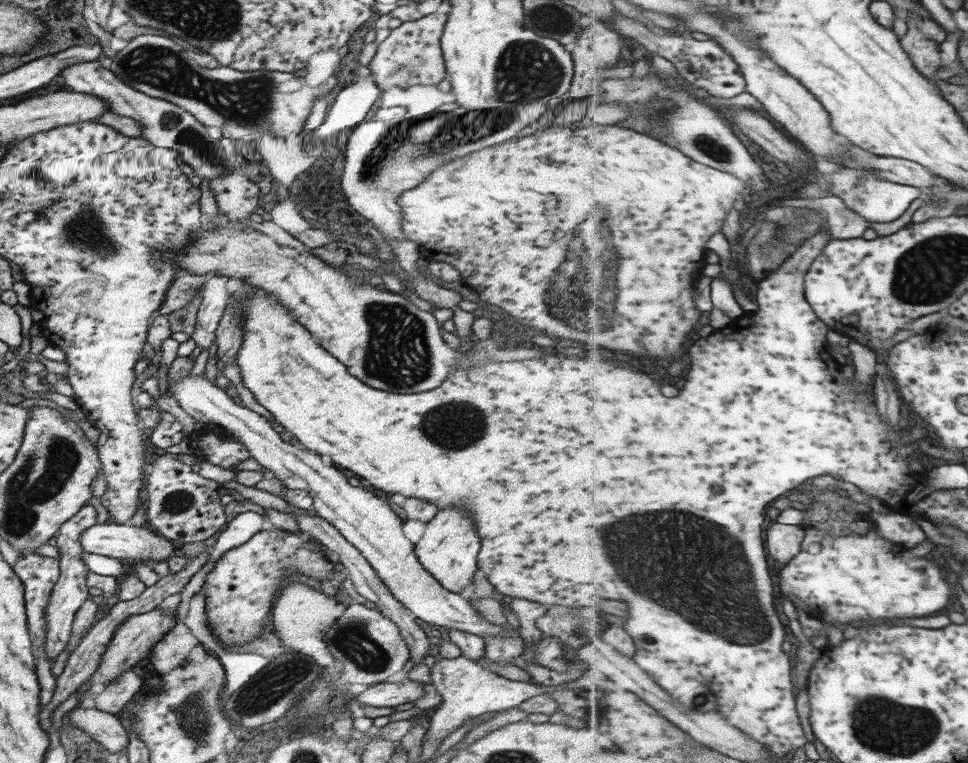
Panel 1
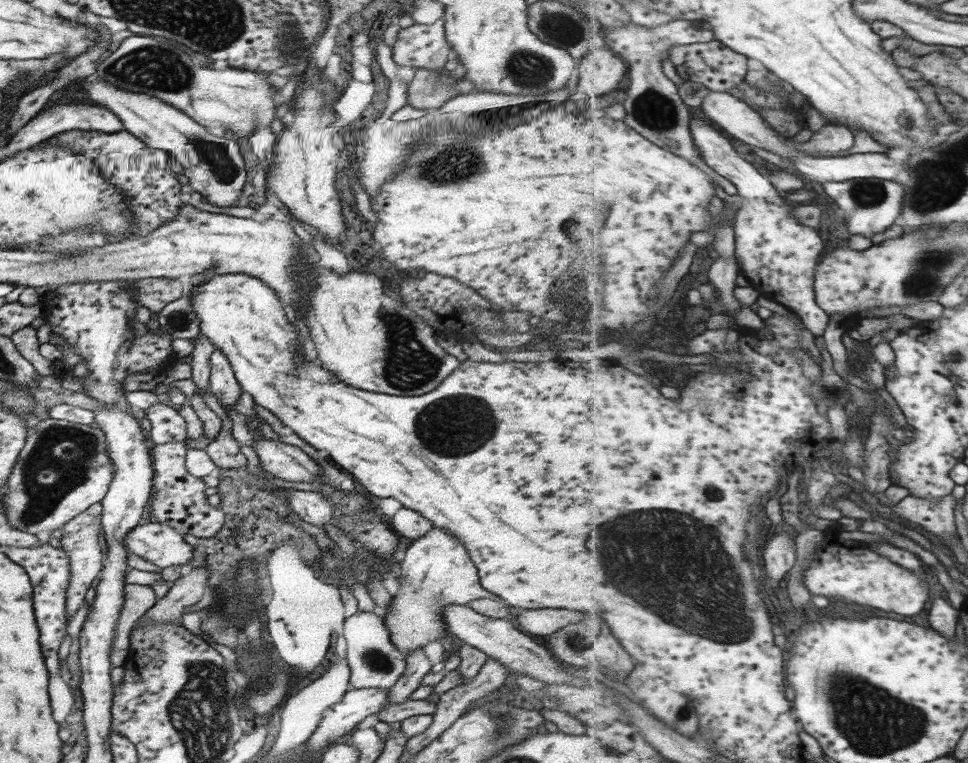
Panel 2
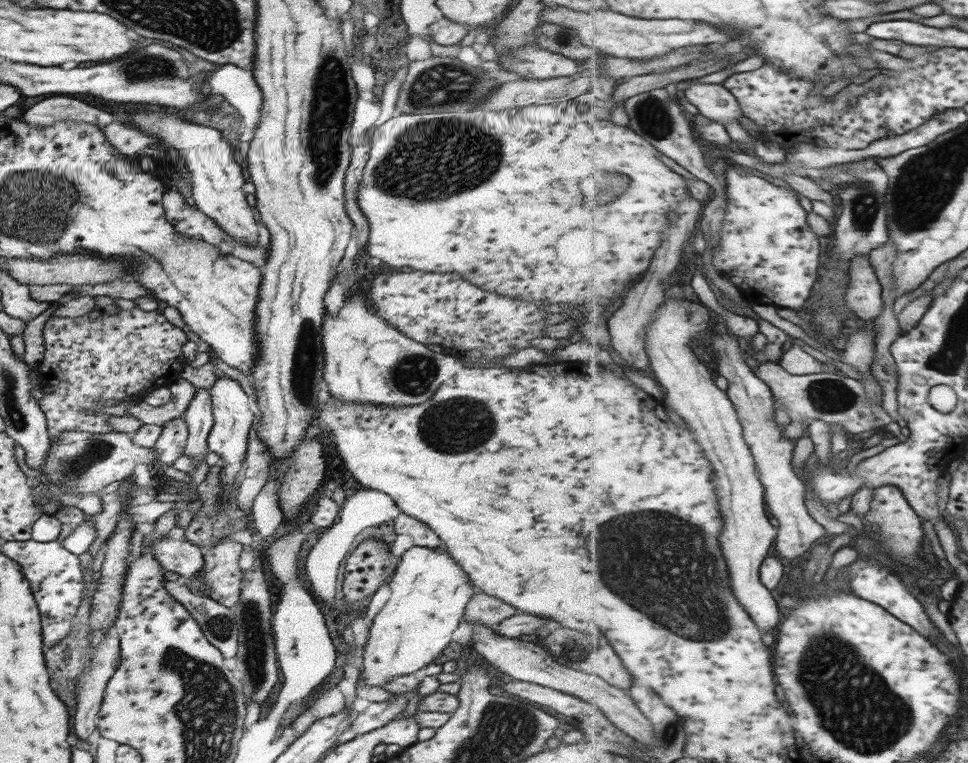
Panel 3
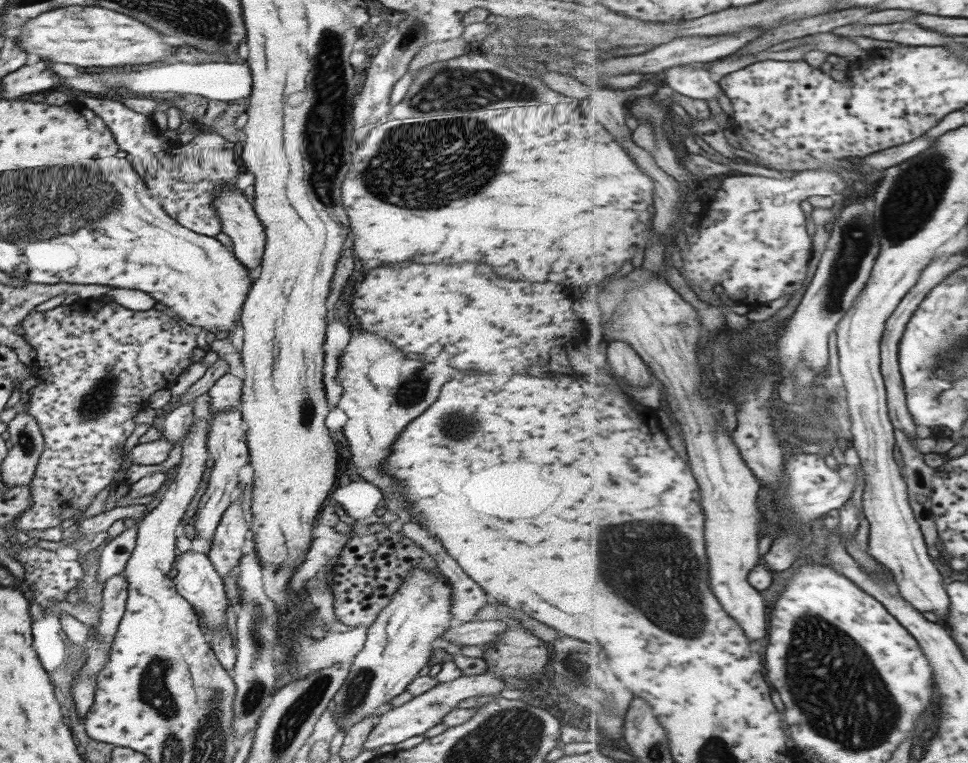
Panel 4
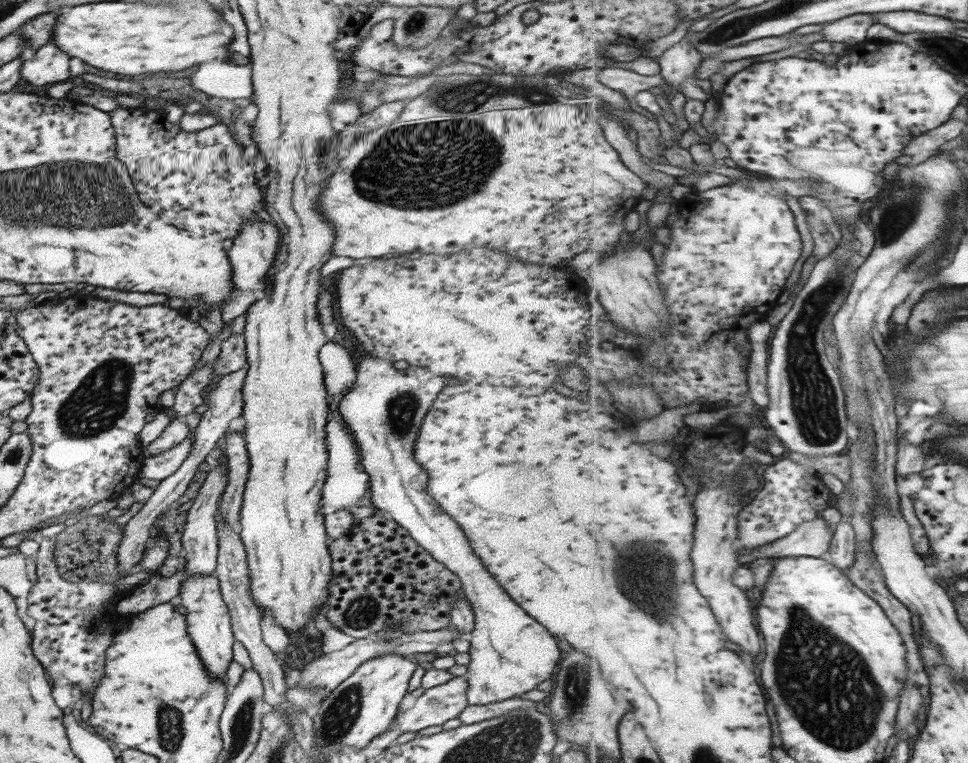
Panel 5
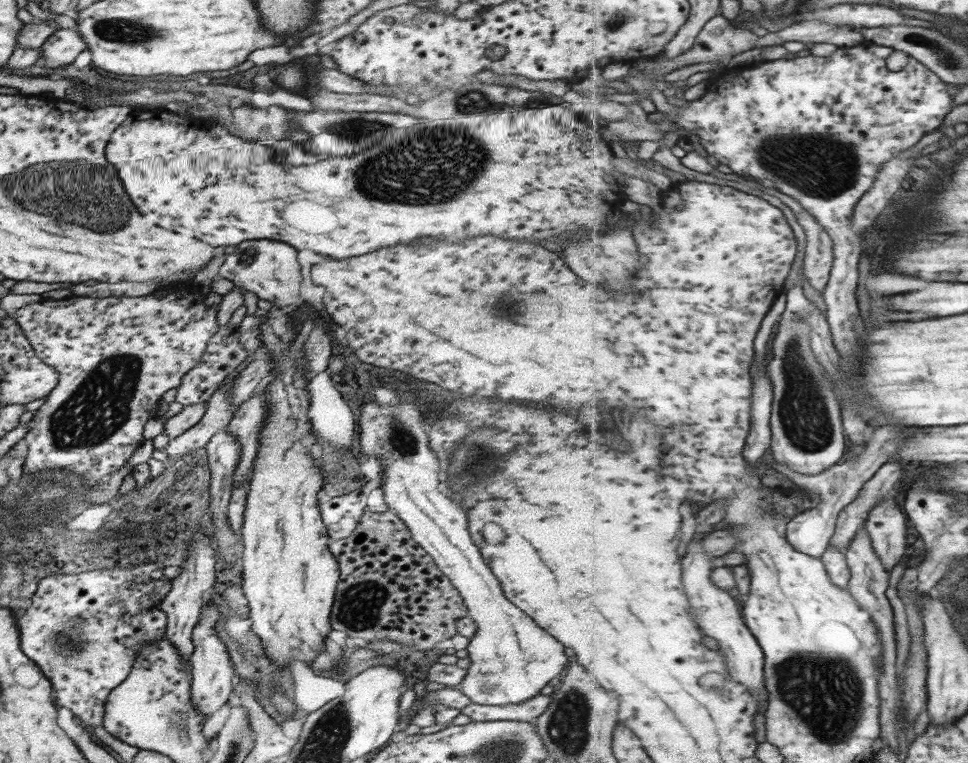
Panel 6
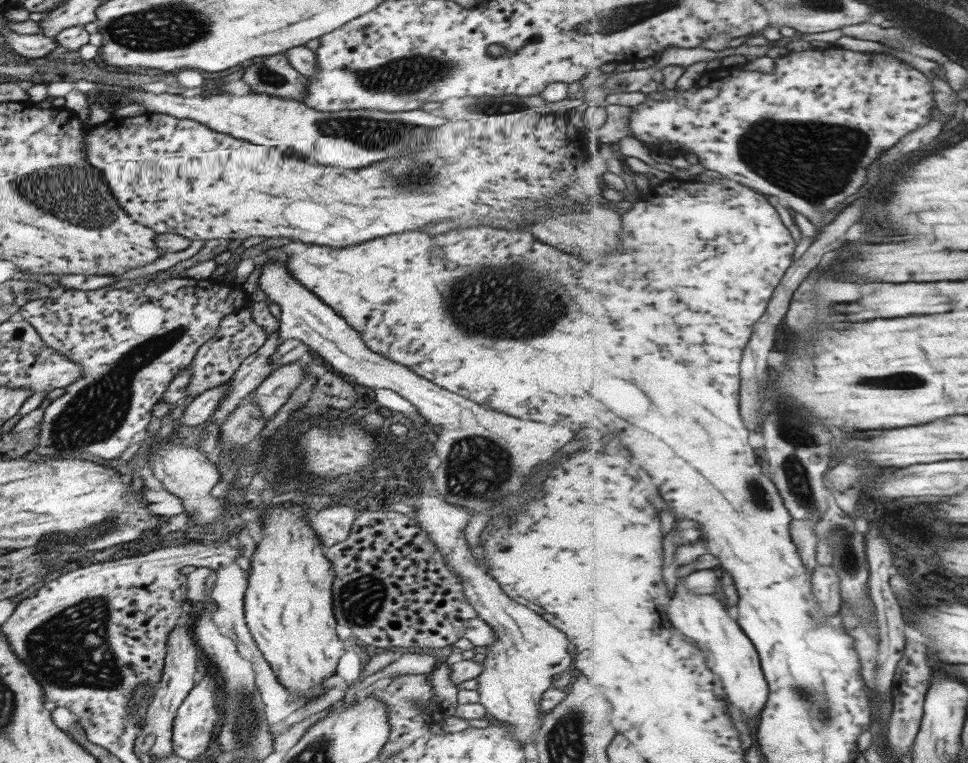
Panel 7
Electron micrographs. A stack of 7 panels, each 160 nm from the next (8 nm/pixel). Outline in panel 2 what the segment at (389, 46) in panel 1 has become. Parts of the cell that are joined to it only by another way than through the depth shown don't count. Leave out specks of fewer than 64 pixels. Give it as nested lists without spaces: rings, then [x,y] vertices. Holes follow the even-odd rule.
[[[441,20],[430,25],[413,23],[399,28],[390,50],[395,64],[427,70],[441,70],[451,54]]]

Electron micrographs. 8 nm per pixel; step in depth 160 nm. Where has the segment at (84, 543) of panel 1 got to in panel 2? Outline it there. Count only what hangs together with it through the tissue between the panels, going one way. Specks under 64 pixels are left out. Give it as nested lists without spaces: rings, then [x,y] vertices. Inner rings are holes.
[[[153,520],[134,526],[123,537],[128,554],[143,558],[159,568],[186,565],[192,557],[192,548],[175,529]]]

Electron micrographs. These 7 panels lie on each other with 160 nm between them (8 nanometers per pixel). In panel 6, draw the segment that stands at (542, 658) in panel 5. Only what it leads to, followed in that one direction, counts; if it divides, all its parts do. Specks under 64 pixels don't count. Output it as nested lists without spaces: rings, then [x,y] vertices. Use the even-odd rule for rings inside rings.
[[[404,391],[397,399],[397,404],[391,405],[387,414],[381,412],[384,404],[377,401],[363,402],[359,406],[357,423],[359,423],[360,451],[367,456],[378,458],[381,464],[381,474],[383,474],[380,487],[388,510],[397,515],[397,518],[409,529],[410,537],[450,580],[455,590],[461,595],[467,609],[467,616],[475,623],[475,632],[466,646],[470,666],[456,688],[461,691],[461,694],[467,696],[471,703],[480,705],[501,706],[529,700],[539,695],[539,690],[551,678],[561,675],[565,665],[570,661],[567,660],[567,650],[503,596],[499,581],[483,561],[477,545],[473,544],[470,539],[464,510],[455,500],[443,496],[435,487],[440,481],[440,474],[437,474],[439,462],[437,462],[437,456],[433,456],[433,452],[428,447],[428,436],[425,433],[427,421],[423,420],[418,406],[413,404],[412,399],[408,398]]]

